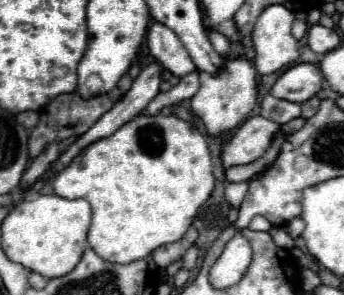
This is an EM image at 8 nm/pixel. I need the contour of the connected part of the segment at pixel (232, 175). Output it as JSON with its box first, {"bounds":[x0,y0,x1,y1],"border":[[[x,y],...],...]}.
{"bounds":[226,131,284,183],"border":[[[278,131],[278,133],[274,135],[274,139],[272,139],[270,149],[264,153],[264,157],[260,157],[258,161],[250,163],[250,165],[230,167],[230,169],[226,171],[226,179],[228,179],[228,181],[232,181],[232,183],[240,183],[240,181],[250,181],[254,175],[258,175],[258,173],[266,171],[266,169],[272,165],[272,161],[278,157],[278,151],[280,151],[282,143],[284,143],[284,133],[282,133],[282,131]]]}

